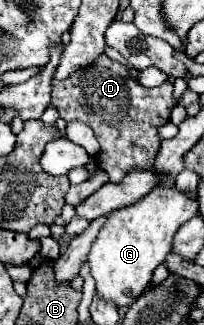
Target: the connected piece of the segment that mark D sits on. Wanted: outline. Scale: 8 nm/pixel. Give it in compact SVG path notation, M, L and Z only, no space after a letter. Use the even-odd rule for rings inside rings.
M105 54L99 60L95 60L95 64L69 76L63 84L53 84L53 92L51 92L51 106L57 108L59 116L65 122L81 120L93 128L93 132L101 144L101 152L95 156L97 166L109 174L109 180L113 184L119 184L131 170L151 168L151 160L155 160L155 152L159 152L159 144L161 144L157 128L169 122L173 104L175 104L173 102L173 82L167 80L157 88L145 88L139 82L131 80L131 76L127 74L127 68L123 64L109 60Z

